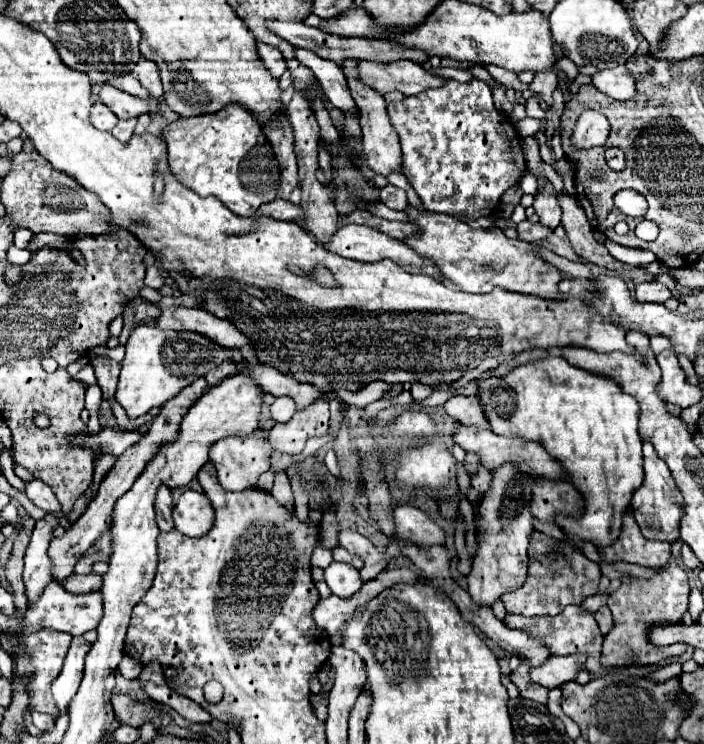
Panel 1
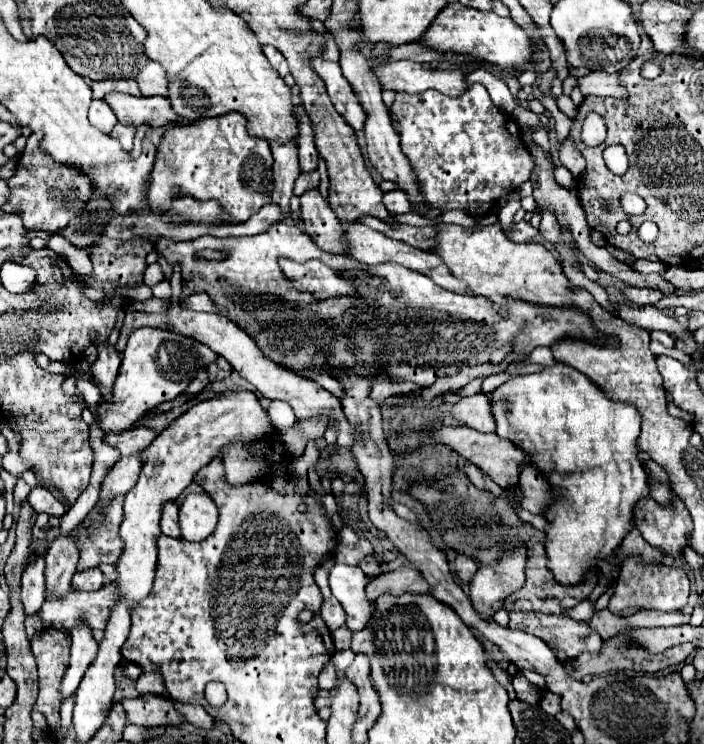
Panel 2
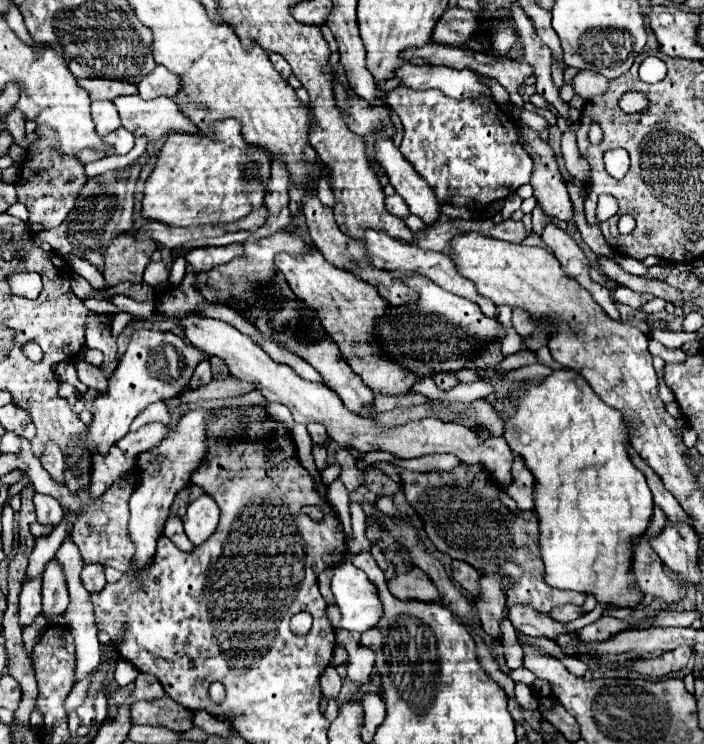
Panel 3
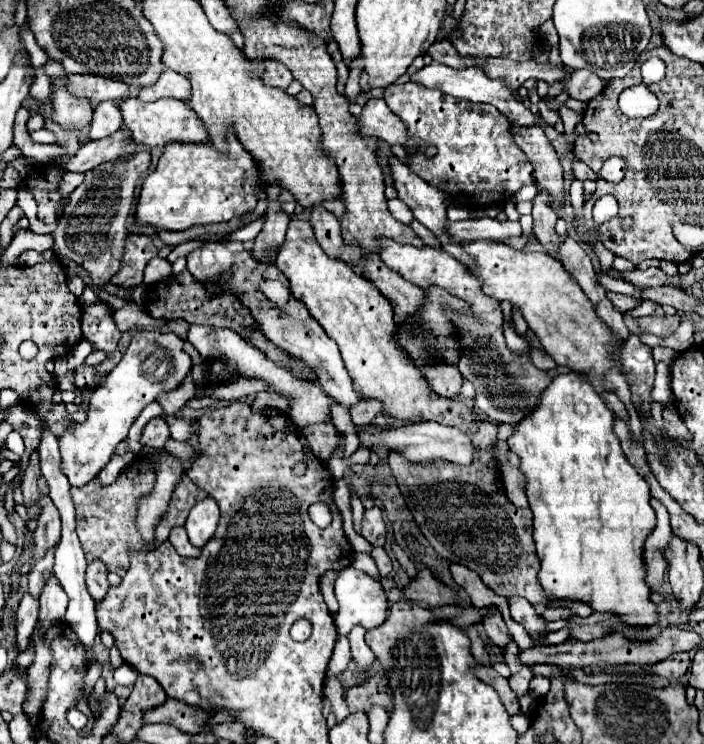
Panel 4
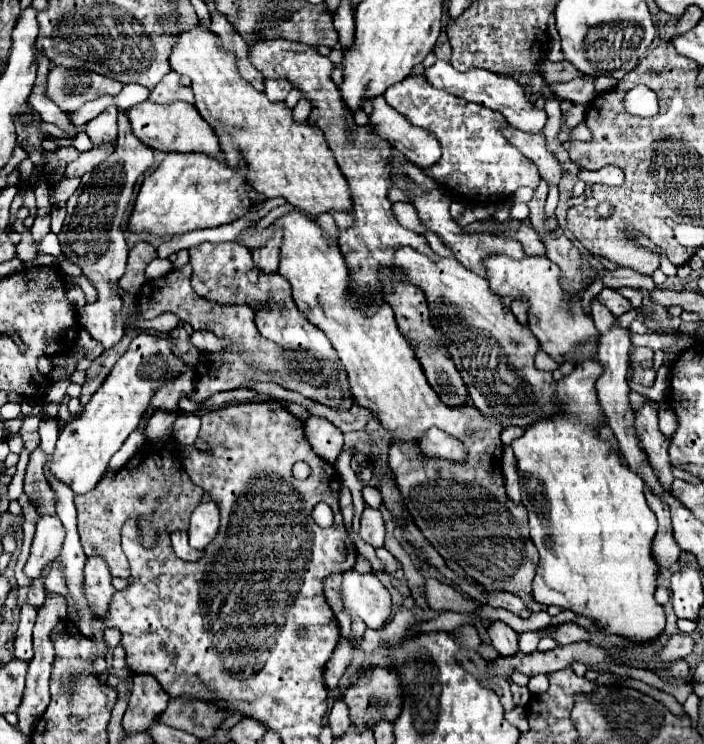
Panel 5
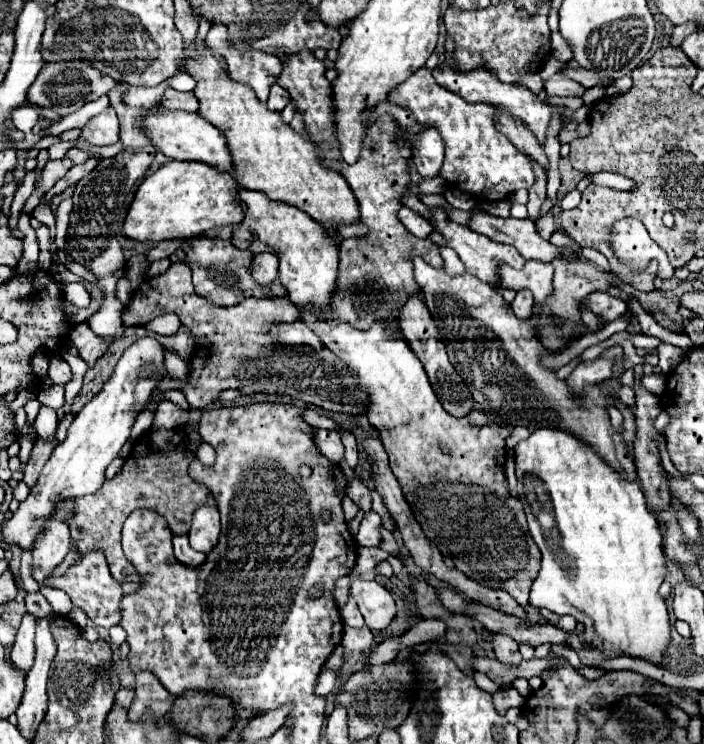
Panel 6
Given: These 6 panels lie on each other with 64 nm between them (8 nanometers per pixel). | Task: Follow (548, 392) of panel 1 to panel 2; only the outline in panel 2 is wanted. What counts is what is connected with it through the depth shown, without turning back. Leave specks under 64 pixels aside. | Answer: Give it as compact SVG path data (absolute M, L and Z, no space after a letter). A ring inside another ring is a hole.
M554 362L552 366L544 366L540 372L536 374L526 374L526 376L512 376L508 382L504 382L502 386L498 386L492 394L490 394L490 406L492 406L492 416L496 420L496 434L500 438L508 438L514 444L520 444L524 450L528 452L540 452L540 468L544 468L544 472L548 472L548 480L552 480L552 484L556 484L558 488L564 488L564 500L560 500L560 504L554 504L552 508L548 508L548 512L544 512L546 520L550 522L550 528L546 528L546 554L548 554L548 568L552 570L552 574L556 576L558 582L562 584L578 584L584 574L592 568L596 568L596 560L604 558L612 564L620 564L620 560L616 560L612 556L612 552L620 546L620 540L628 534L628 528L632 528L634 520L632 520L632 504L636 504L636 500L640 500L640 496L644 496L644 488L648 488L646 480L646 472L640 460L640 450L638 450L638 434L640 434L640 412L632 402L620 402L620 400L610 400L610 396L606 396L606 392L602 392L588 376L584 376L582 372L578 372L576 368L570 368L568 364L562 362Z

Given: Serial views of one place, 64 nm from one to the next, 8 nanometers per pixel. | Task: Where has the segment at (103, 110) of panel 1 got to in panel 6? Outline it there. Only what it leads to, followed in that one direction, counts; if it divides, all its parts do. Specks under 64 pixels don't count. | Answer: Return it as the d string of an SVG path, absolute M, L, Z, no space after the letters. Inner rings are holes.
M110 106L102 114L94 116L82 128L82 136L90 144L94 144L94 146L106 146L106 144L118 142L118 118L116 118L116 110Z

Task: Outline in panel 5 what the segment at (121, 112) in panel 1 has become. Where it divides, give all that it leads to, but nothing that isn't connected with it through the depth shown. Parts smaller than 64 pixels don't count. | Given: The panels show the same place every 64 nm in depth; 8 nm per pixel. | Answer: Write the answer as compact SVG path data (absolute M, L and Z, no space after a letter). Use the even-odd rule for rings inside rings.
M142 102L126 110L134 136L150 148L162 152L204 152L210 156L218 156L218 140L212 128L202 120L192 104L174 102L174 104L156 104L156 102Z

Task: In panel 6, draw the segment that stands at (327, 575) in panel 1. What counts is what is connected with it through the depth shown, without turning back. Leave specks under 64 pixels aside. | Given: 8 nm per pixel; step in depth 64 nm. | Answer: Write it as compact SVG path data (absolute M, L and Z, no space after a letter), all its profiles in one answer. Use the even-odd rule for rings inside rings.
M350 576L350 596L356 600L358 610L372 632L384 630L396 616L392 594L376 580L360 580Z

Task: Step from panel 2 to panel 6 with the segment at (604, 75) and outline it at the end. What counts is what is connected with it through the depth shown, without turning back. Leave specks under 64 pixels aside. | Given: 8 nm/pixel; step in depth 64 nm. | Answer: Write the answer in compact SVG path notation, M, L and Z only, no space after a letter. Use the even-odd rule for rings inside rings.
M554 74L552 78L548 78L544 82L544 90L550 96L576 96L576 98L582 98L586 92L586 88L582 84L570 80L570 78L564 78L560 74Z

